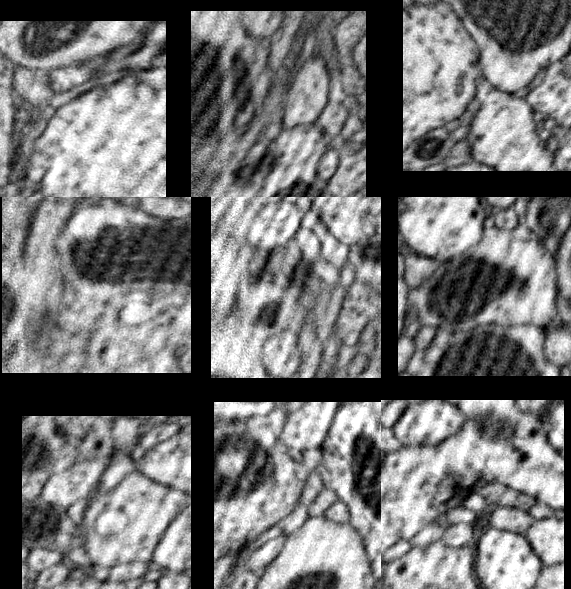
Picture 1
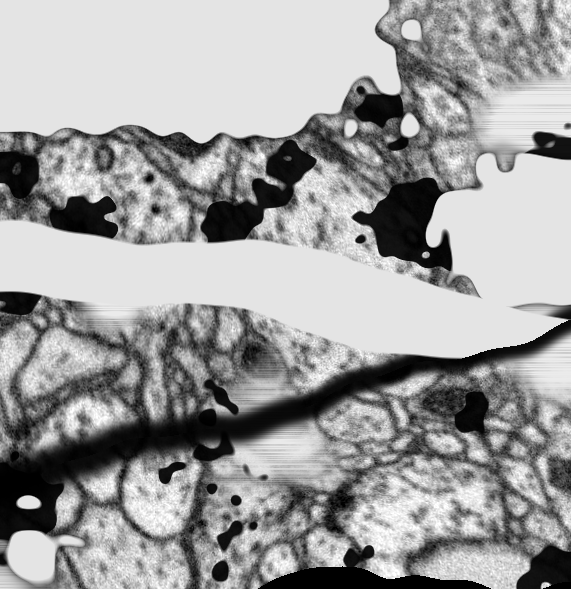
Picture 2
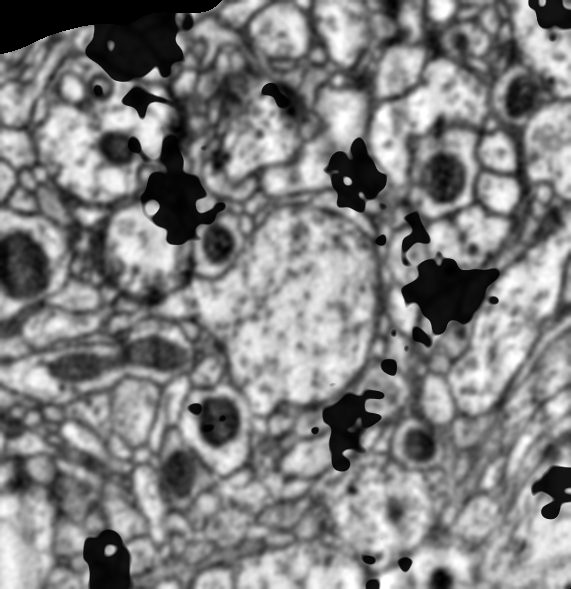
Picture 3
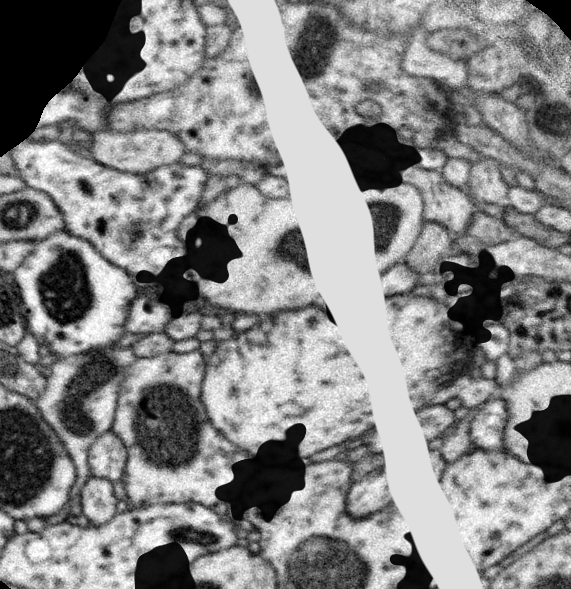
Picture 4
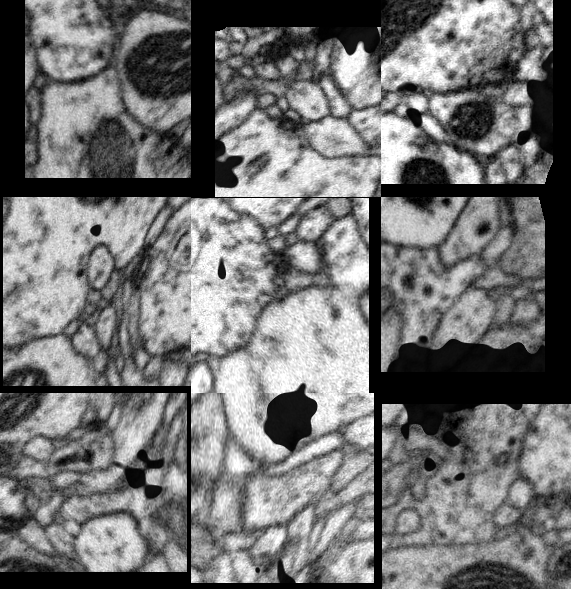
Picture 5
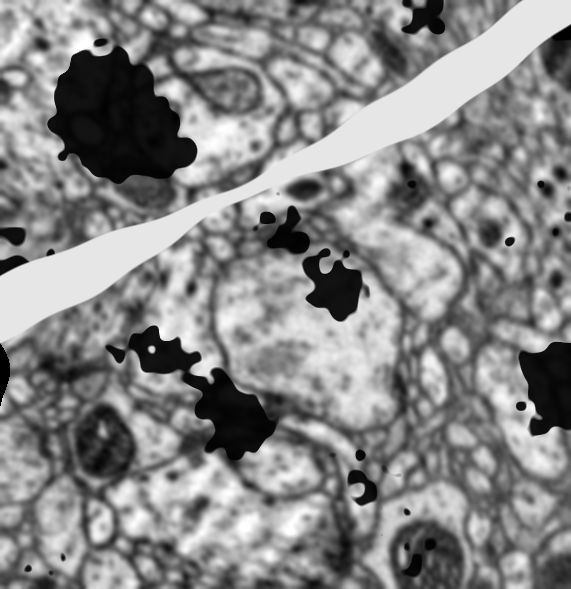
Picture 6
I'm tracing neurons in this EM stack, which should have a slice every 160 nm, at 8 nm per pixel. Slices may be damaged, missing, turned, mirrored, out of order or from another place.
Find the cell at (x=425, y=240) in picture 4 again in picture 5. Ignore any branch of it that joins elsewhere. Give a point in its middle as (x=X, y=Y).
(x=206, y=437)

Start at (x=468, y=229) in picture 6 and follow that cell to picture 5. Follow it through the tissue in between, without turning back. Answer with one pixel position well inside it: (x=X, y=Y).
(x=286, y=497)

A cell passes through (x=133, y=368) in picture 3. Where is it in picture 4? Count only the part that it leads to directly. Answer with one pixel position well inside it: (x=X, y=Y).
(x=488, y=428)

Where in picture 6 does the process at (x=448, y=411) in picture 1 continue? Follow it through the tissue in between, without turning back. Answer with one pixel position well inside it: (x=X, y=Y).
(x=285, y=469)

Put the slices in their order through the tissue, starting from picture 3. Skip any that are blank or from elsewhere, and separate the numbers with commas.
3, 2, 1, 4, 5, 6

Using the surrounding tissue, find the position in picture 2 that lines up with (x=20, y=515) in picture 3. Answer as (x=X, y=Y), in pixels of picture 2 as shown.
(x=429, y=533)

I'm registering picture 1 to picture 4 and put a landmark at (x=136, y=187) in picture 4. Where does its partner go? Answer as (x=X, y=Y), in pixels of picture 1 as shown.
(x=331, y=442)

